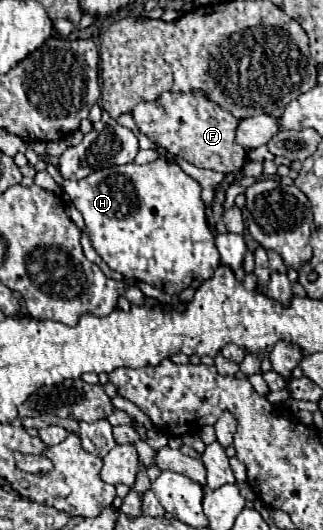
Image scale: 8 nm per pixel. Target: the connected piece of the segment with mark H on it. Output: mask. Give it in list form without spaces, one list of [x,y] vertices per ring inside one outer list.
[[[157,158],[143,166],[111,166],[95,170],[83,180],[63,180],[49,159],[46,160],[46,170],[56,182],[59,182],[59,186],[63,186],[75,208],[83,214],[87,226],[85,232],[91,240],[91,246],[107,262],[111,270],[135,278],[137,282],[161,288],[165,290],[165,294],[173,296],[185,288],[197,290],[205,280],[213,276],[215,268],[219,266],[219,252],[215,248],[213,234],[207,226],[205,202],[201,200],[201,184],[187,176],[175,162]]]

